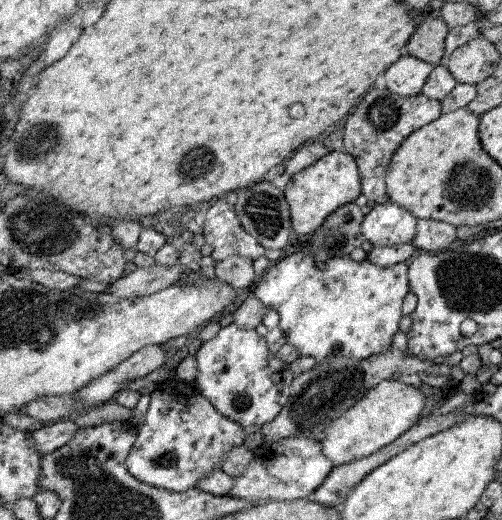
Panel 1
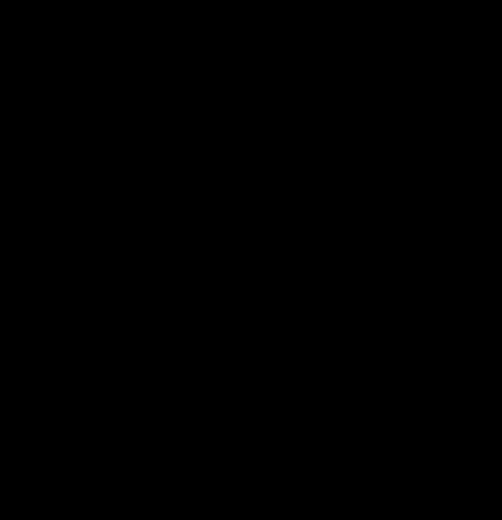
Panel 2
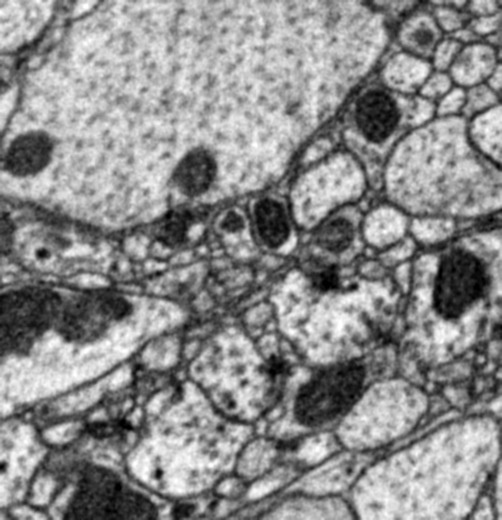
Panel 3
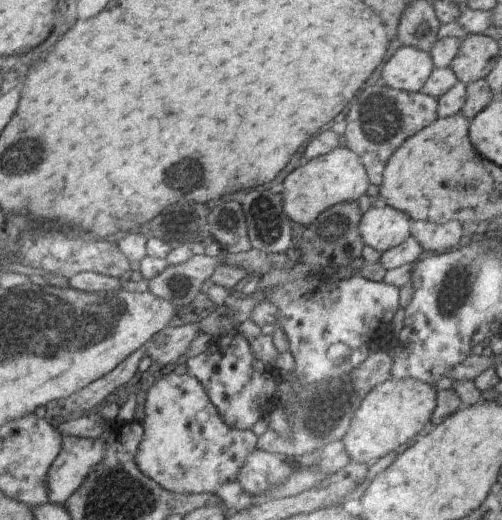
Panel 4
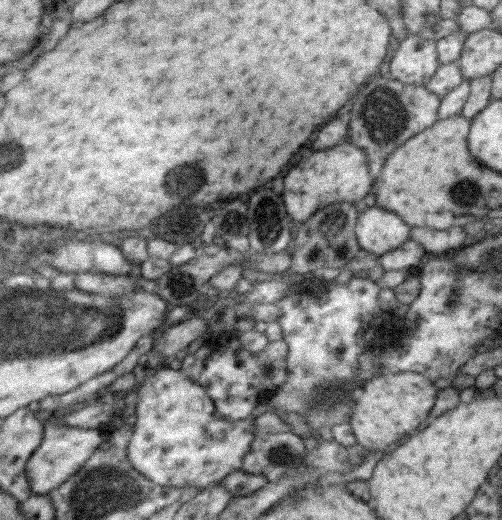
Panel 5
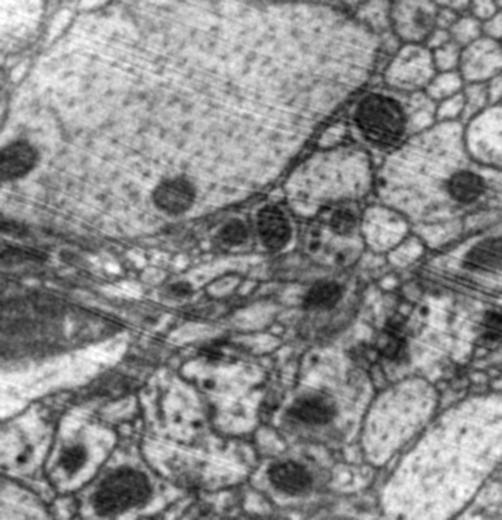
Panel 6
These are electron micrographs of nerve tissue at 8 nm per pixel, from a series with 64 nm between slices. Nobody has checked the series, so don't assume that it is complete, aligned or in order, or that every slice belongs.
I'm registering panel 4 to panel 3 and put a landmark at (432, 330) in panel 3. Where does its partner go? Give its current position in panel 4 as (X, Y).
(433, 330)

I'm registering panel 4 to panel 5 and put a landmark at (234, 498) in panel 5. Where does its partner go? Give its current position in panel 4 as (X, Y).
(232, 513)

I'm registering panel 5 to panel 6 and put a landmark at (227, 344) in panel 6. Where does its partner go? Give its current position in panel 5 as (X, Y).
(223, 341)

